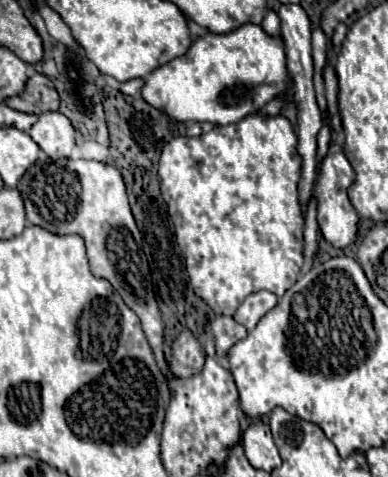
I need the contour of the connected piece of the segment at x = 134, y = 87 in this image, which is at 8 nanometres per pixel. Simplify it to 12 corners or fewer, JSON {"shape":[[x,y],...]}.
{"shape":[[144,79],[122,83],[120,91],[138,97]]}

